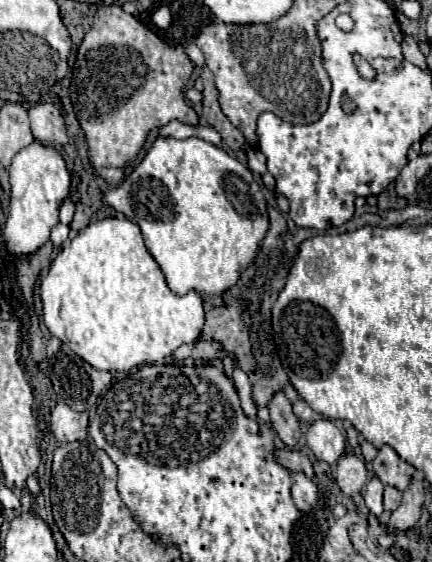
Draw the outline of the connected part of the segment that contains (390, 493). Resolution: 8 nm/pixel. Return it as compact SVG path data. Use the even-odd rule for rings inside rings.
M385 486L383 504L385 504L385 510L387 510L387 512L397 510L397 506L401 504L401 492L399 492L397 488L393 488L393 486Z

